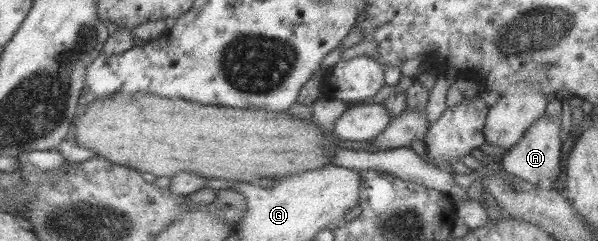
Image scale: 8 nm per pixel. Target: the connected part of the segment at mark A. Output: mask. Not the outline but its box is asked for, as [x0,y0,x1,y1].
[499,115,560,187]

